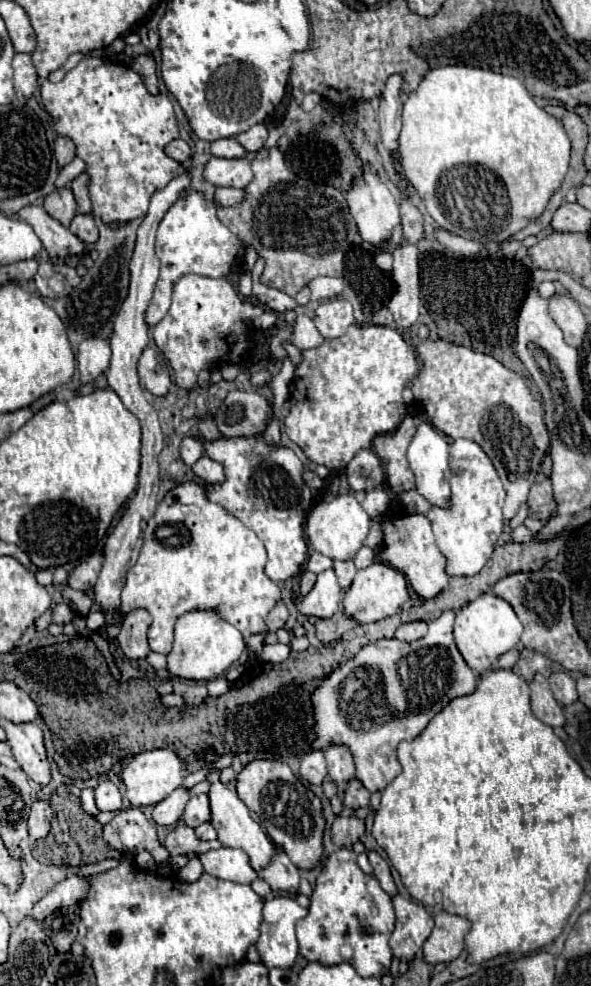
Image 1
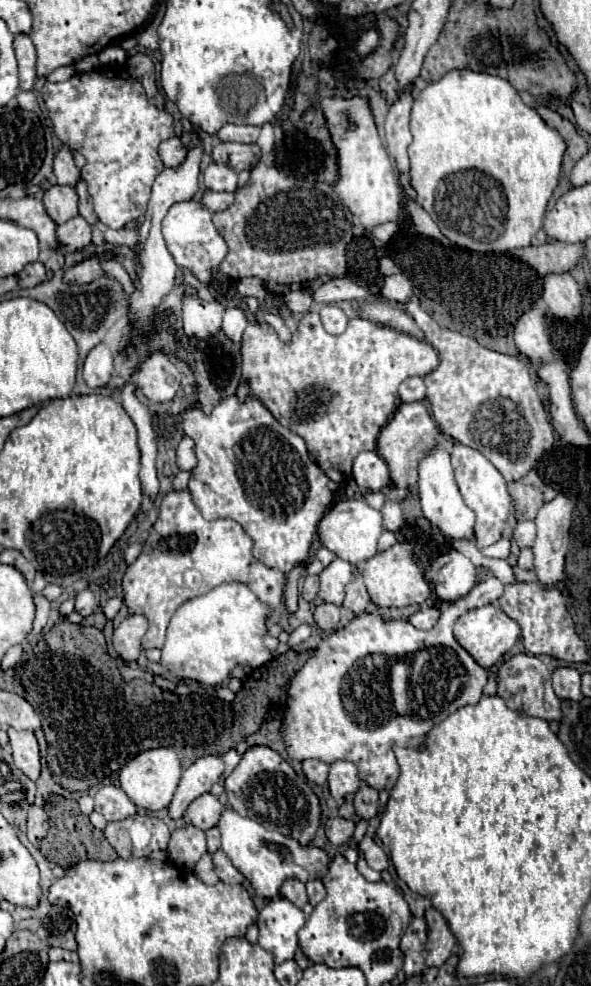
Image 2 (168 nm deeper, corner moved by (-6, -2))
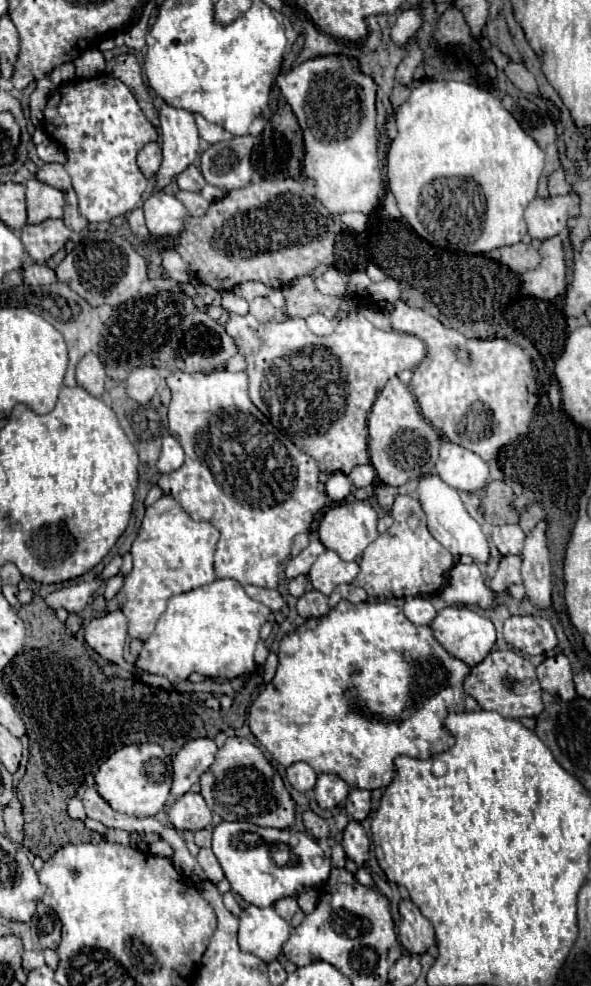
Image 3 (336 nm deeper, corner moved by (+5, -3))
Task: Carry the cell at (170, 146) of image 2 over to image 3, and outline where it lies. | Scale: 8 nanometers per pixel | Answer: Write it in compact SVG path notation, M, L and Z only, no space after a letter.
M151 142L141 148L141 152L137 154L137 164L147 178L153 178L161 166L161 146L157 142Z

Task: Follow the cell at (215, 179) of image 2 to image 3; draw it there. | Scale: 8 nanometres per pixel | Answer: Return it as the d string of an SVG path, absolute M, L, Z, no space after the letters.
M189 166L189 168L185 168L185 170L177 176L177 184L179 184L181 190L201 192L207 182L205 182L205 178L201 176L201 170L199 170L197 166Z

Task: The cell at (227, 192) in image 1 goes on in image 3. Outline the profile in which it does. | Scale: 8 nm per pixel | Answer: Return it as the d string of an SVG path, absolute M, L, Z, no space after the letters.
M177 192L175 196L187 206L189 216L203 216L203 214L209 210L209 206L211 206L211 204L209 204L201 194L197 194L197 192Z

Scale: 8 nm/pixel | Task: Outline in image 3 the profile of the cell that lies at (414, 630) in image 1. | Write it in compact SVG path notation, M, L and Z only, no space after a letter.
M407 598L403 604L403 612L407 616L409 622L413 624L431 624L431 620L435 618L435 608L427 598Z

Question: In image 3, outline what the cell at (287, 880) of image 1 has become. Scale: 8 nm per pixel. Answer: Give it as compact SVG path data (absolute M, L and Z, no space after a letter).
M287 896L287 898L281 898L281 900L275 902L275 910L277 910L277 914L279 914L281 918L291 920L291 916L299 910L299 906L297 906L297 900L295 900L295 898Z

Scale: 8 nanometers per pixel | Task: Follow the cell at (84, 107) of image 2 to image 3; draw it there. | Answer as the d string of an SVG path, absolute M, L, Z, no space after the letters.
M101 74L91 80L61 84L47 102L43 128L63 146L67 154L65 168L79 198L79 212L91 224L125 216L143 204L149 180L137 168L137 152L157 140L157 130L121 80Z

